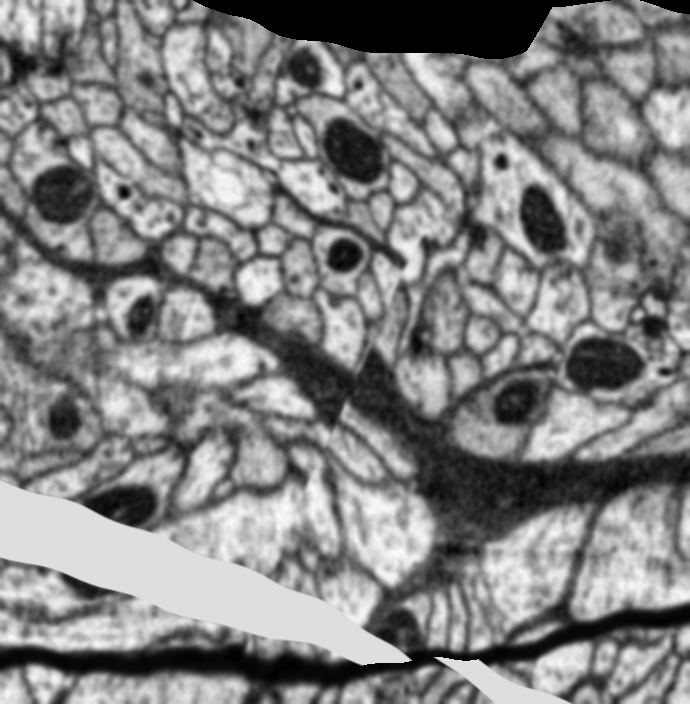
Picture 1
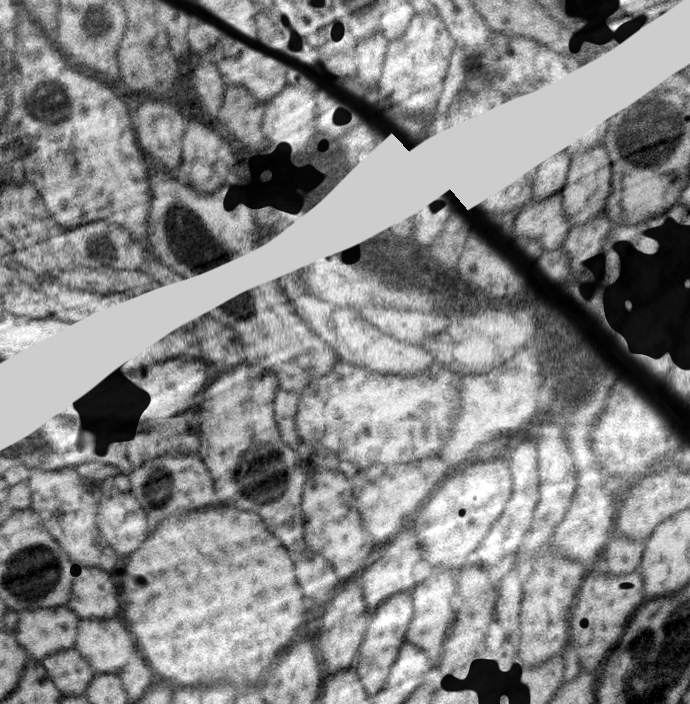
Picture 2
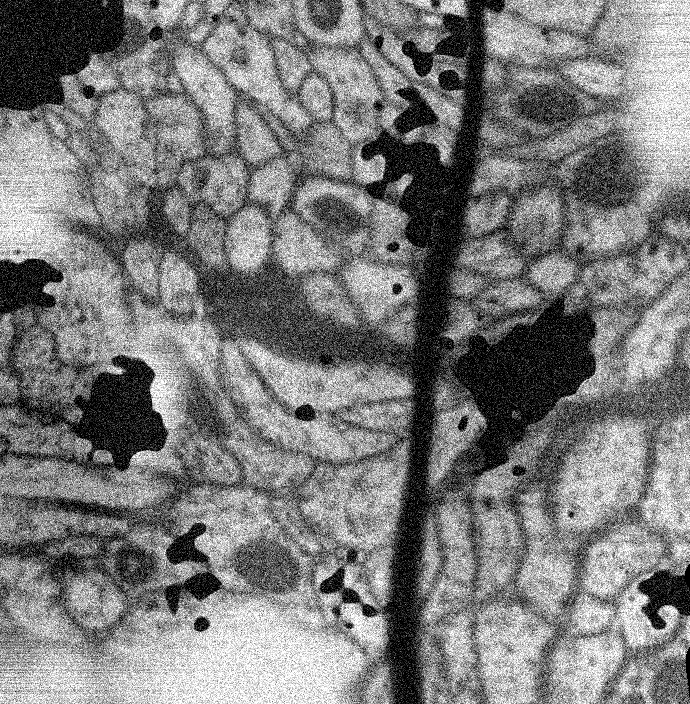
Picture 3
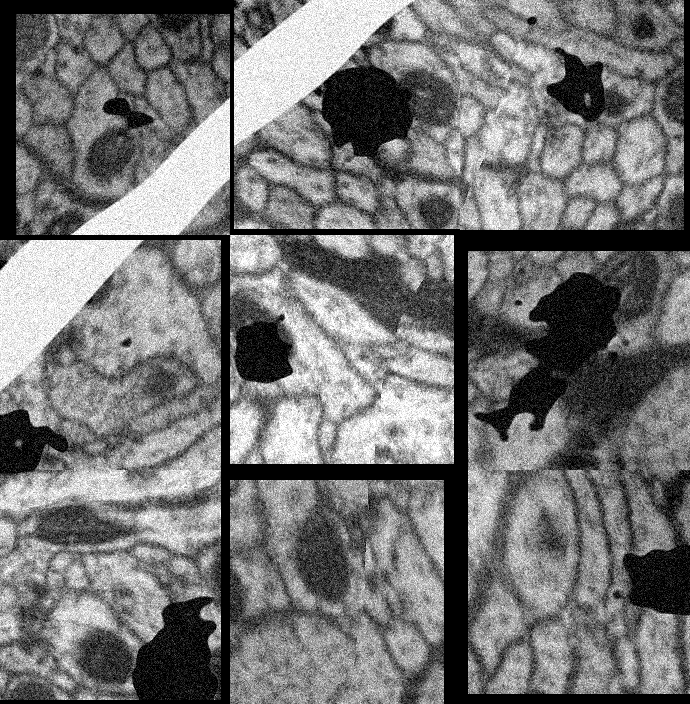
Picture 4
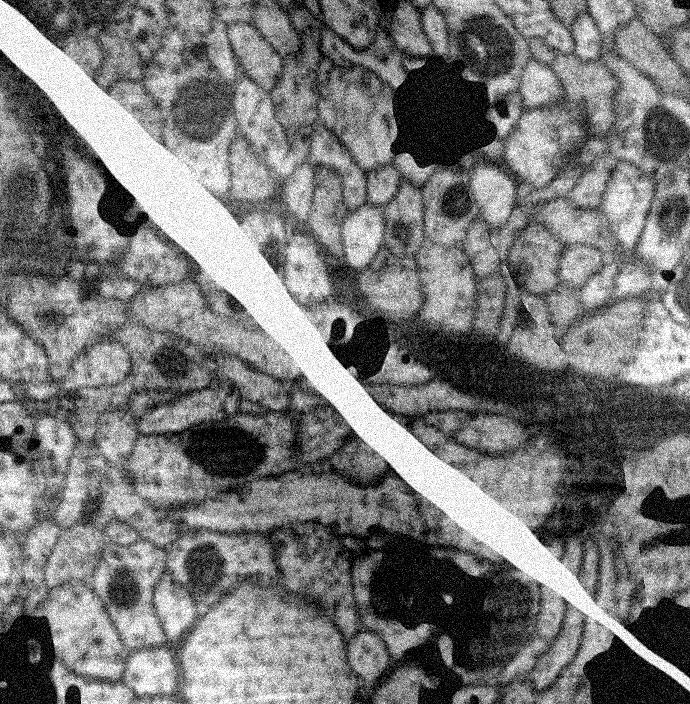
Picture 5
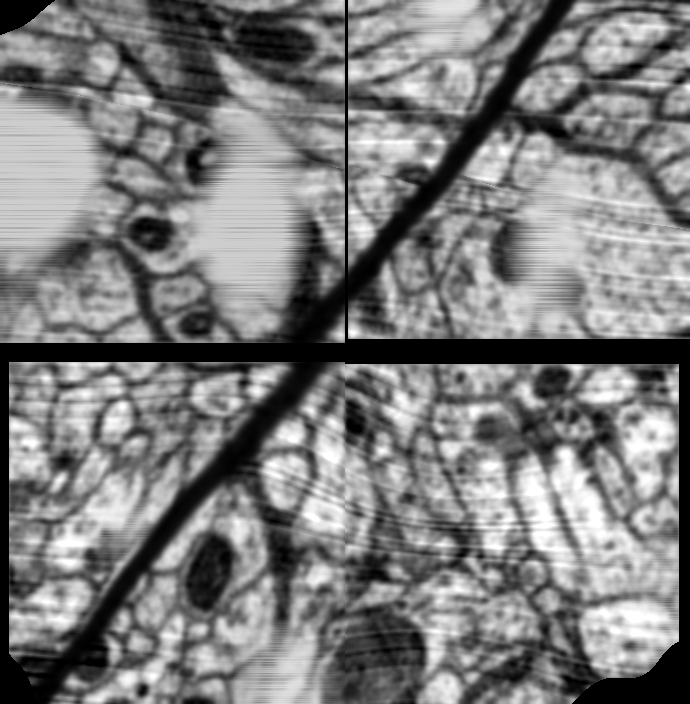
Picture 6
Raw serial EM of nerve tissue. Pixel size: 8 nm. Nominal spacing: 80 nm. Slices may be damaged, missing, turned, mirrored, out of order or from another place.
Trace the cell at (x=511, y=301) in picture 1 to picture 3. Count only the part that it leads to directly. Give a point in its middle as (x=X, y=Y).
(x=486, y=210)

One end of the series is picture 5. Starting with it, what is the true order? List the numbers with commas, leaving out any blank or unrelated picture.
5, 1, 4, 2, 3, 6

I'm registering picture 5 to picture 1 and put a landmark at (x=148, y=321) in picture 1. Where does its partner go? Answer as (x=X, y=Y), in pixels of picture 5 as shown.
(x=276, y=260)

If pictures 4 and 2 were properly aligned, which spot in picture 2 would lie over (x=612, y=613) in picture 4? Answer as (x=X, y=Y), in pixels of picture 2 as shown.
(x=501, y=581)

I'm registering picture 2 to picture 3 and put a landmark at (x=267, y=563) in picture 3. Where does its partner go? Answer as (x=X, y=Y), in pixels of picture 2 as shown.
(x=262, y=470)

